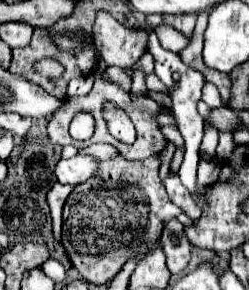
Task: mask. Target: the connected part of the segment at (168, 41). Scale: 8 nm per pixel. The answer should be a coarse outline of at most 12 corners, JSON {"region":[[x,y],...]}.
{"region":[[157,27],[161,47],[179,53],[189,45],[183,33]]}

